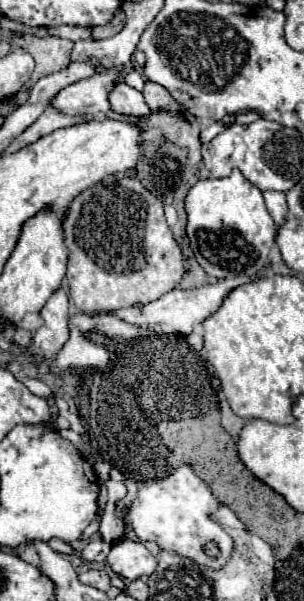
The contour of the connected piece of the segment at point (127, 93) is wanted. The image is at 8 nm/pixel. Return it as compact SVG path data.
M124 82L116 84L114 90L110 92L110 104L112 104L112 110L118 114L138 116L138 118L150 116L150 108L144 102L144 96Z

